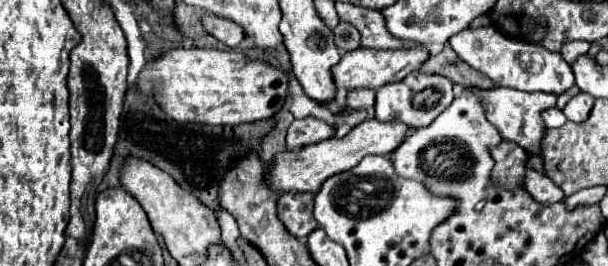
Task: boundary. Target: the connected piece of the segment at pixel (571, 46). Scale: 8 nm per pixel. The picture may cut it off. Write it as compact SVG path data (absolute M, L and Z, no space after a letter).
M569 41L561 47L561 55L567 59L567 63L571 63L575 57L579 57L579 53L587 53L591 47L589 41Z

